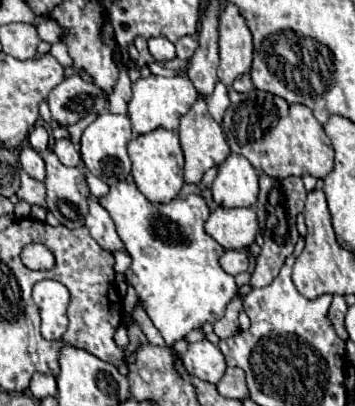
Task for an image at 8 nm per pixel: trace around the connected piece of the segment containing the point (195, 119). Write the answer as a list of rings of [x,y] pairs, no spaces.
[[[198,97],[196,103],[190,107],[190,111],[180,119],[180,143],[182,143],[184,157],[186,157],[184,183],[190,183],[190,185],[202,185],[202,177],[204,177],[206,169],[214,167],[216,163],[222,163],[230,155],[224,131],[210,117],[210,113],[208,113],[206,103],[204,103],[202,97]]]

